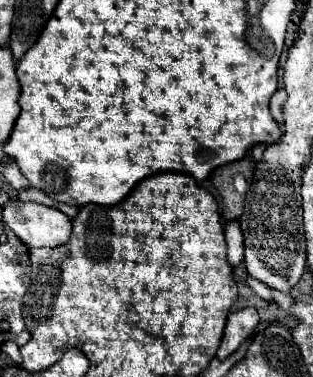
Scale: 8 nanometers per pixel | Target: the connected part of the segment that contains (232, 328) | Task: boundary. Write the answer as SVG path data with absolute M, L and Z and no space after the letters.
M245 307L245 309L233 311L227 317L227 327L225 327L225 335L219 345L219 351L217 351L217 359L223 361L231 353L235 353L239 349L239 345L243 341L247 341L247 337L253 335L253 331L259 323L261 323L261 319L259 319L255 307Z

